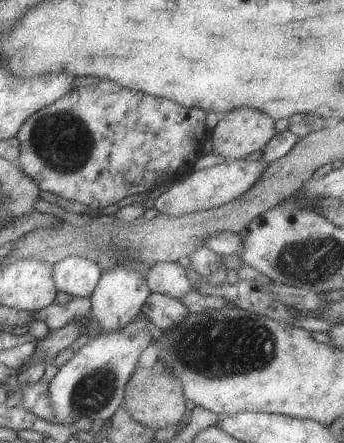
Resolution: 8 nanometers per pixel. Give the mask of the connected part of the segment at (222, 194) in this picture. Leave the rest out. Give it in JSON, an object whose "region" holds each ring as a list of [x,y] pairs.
{"region":[[[232,159],[213,167],[192,172],[187,179],[182,182],[175,182],[165,193],[162,193],[154,202],[154,206],[159,213],[173,217],[194,214],[222,206],[222,204],[230,202],[236,196],[248,191],[265,172],[267,164],[260,159],[255,161]]]}

